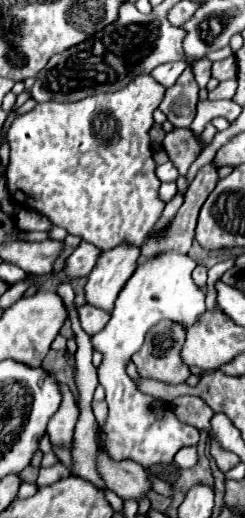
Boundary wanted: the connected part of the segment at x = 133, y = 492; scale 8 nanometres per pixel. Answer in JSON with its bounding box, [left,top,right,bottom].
[96,449,150,499]

